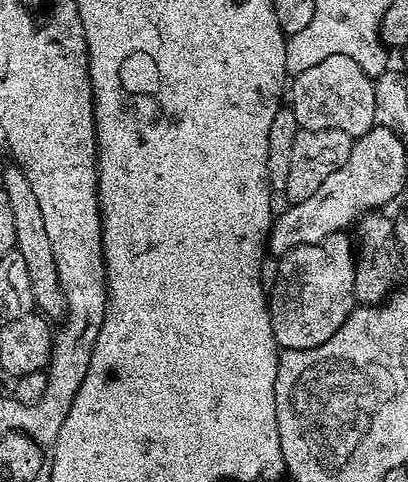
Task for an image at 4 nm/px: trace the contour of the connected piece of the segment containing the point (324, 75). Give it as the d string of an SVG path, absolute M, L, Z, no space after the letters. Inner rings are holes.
M327 56L307 72L296 75L291 82L291 109L302 130L338 130L359 139L375 126L374 79L351 60L351 56Z

